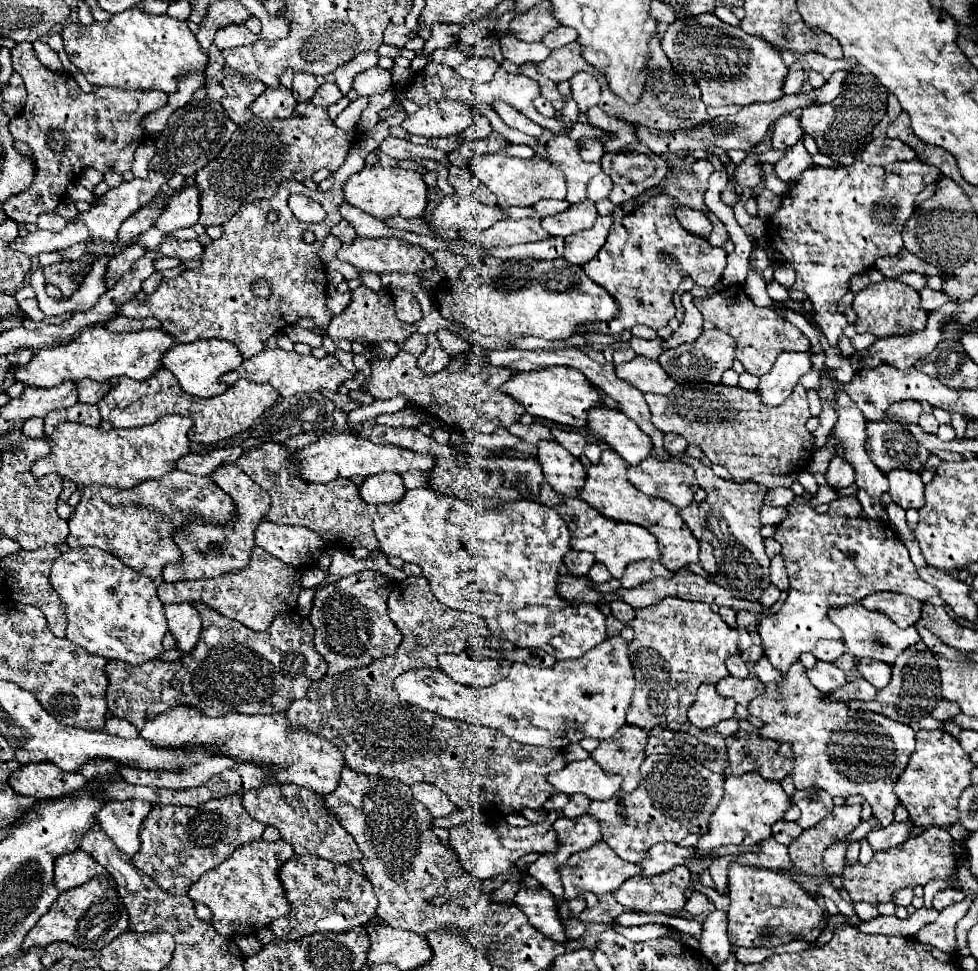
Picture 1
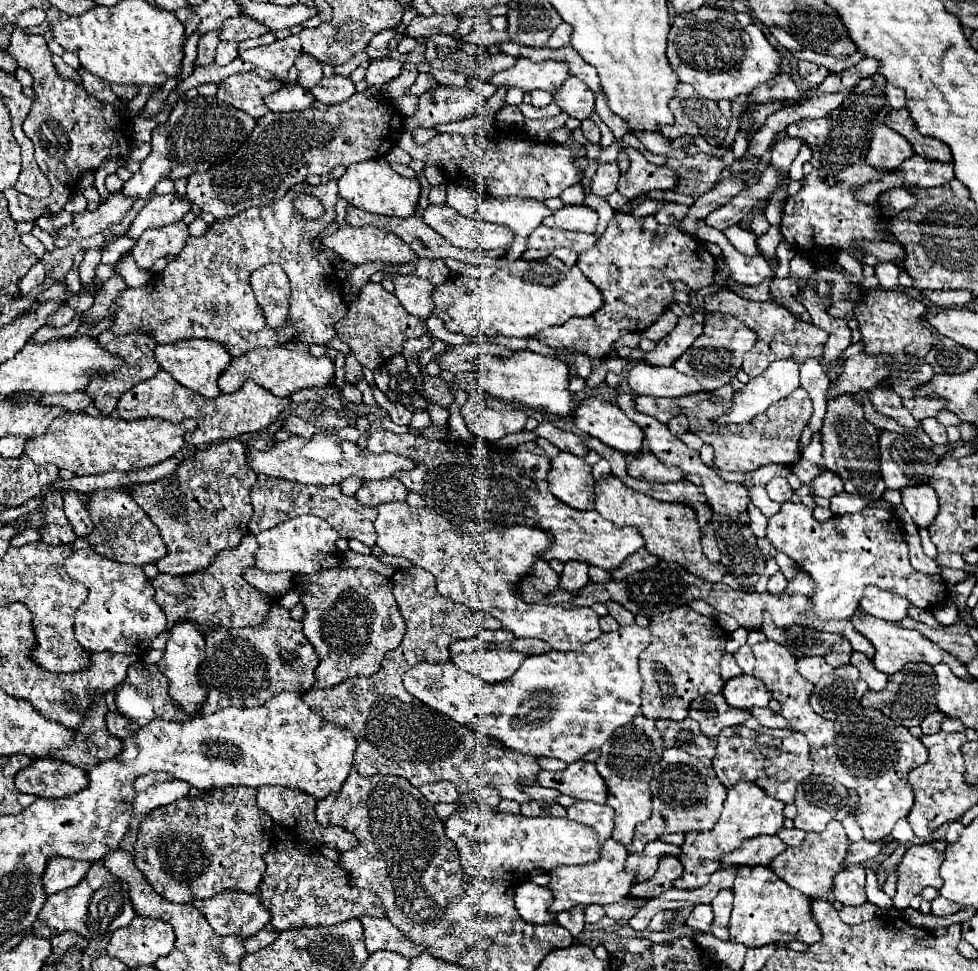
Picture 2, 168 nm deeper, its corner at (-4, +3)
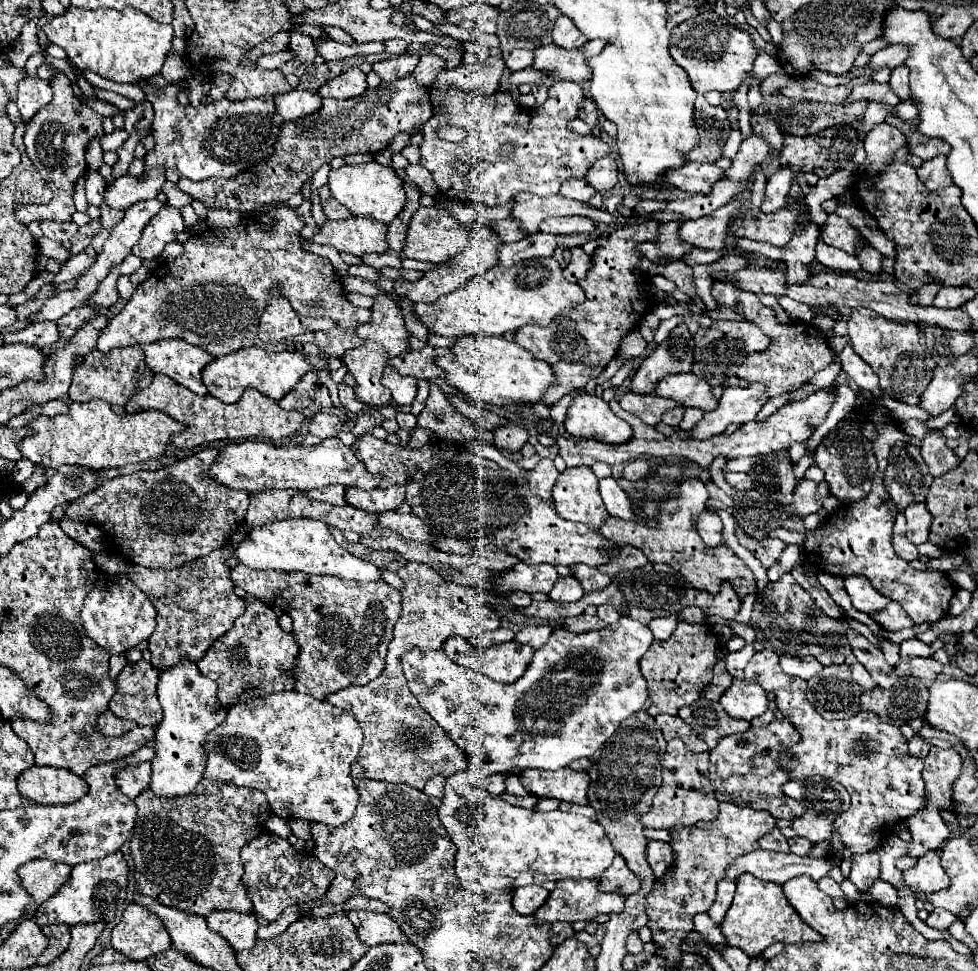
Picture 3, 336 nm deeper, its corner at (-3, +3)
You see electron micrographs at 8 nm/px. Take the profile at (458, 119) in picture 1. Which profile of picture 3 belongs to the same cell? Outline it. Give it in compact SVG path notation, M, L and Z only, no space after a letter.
M487 56L485 60L479 60L471 66L457 66L453 70L447 70L439 74L439 78L431 84L431 88L463 88L463 90L475 90L479 94L495 94L499 82L503 80L503 72L507 70L505 60L501 56Z

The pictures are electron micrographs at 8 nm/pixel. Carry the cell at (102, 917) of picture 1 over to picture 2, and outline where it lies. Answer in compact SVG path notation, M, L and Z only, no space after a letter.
M98 860L92 864L90 872L86 874L86 878L80 884L76 884L74 888L62 890L58 894L52 894L46 900L46 904L42 906L38 918L32 926L32 932L40 938L54 938L66 930L74 930L82 938L94 940L94 938L112 936L118 928L128 926L134 920L134 916L136 916L136 912L134 912L132 900L128 896L128 886L120 878L112 876L106 870L104 862Z

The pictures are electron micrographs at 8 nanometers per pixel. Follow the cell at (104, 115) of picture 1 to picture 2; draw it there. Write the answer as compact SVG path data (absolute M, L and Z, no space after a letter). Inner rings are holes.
M16 30L10 38L6 52L16 60L18 68L28 70L34 78L32 88L34 88L36 100L32 102L32 108L22 128L36 146L34 158L38 160L38 166L50 180L52 192L44 200L28 198L26 194L20 194L18 190L4 190L4 196L8 200L10 216L16 222L18 220L34 222L38 216L56 214L64 208L74 188L78 186L82 172L98 168L104 160L112 160L112 158L120 160L122 166L128 166L132 138L126 132L126 120L120 116L120 112L112 104L90 96L82 84L62 78L56 72L50 60L52 54L42 36L26 36ZM120 130L122 130L122 138L120 138Z

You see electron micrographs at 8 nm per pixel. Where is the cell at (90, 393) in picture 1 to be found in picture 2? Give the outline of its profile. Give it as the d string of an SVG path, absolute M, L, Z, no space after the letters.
M72 392L72 394L44 394L42 396L42 404L50 404L50 406L64 406L70 412L80 412L86 410L92 400L88 398L88 394L84 392Z

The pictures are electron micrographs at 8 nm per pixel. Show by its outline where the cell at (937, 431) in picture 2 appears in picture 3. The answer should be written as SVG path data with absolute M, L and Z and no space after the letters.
M929 434L921 444L921 456L929 468L931 476L943 476L947 470L959 466L959 458L951 448L947 448L941 434Z

